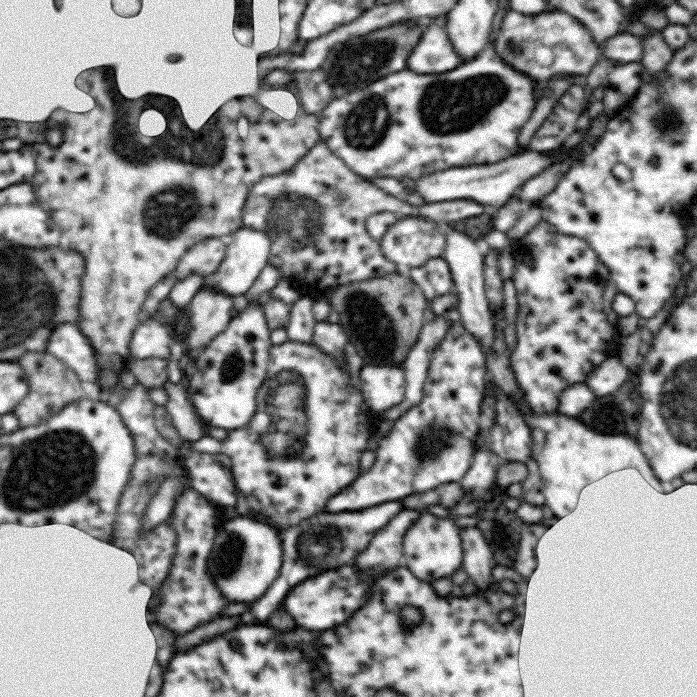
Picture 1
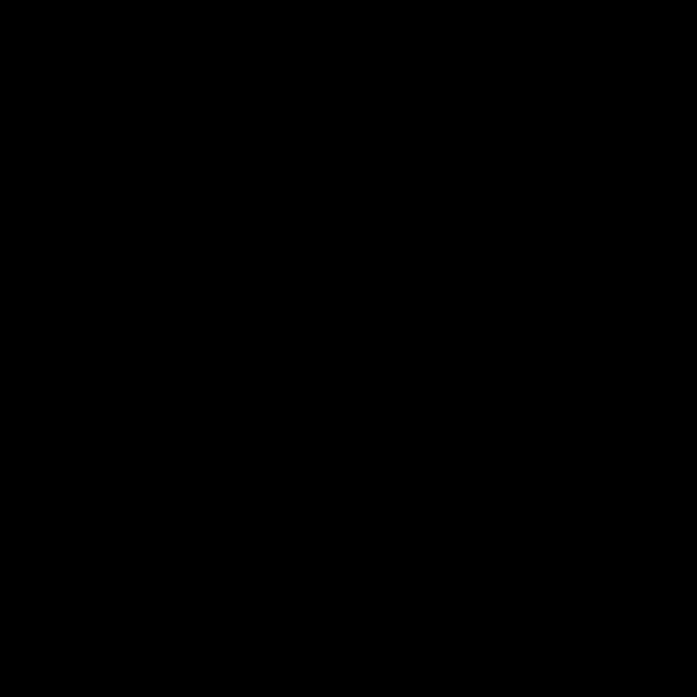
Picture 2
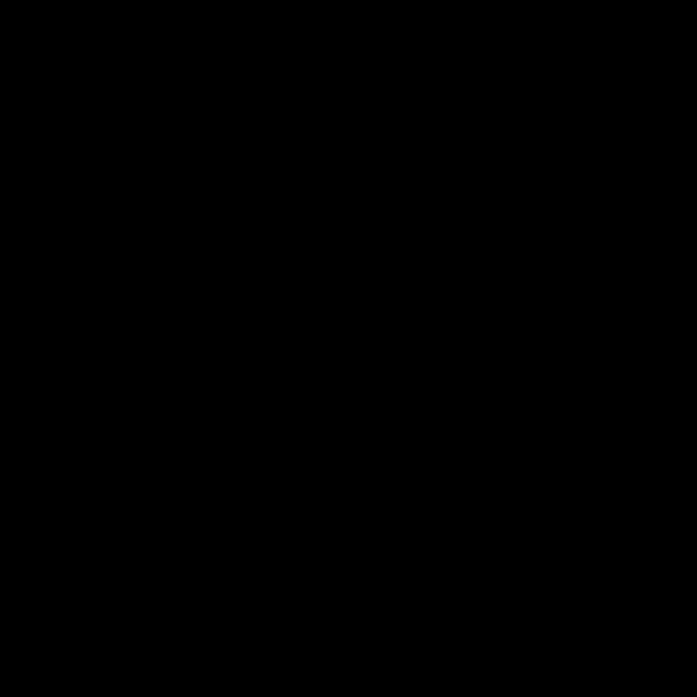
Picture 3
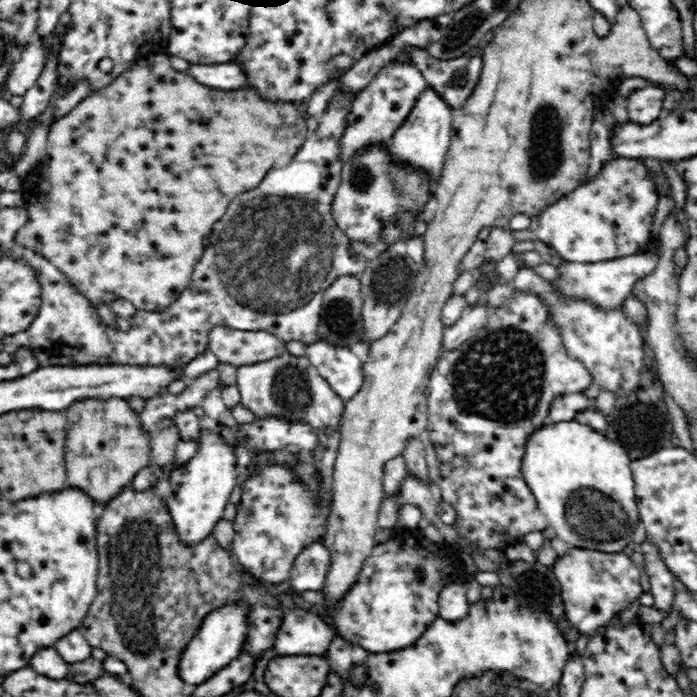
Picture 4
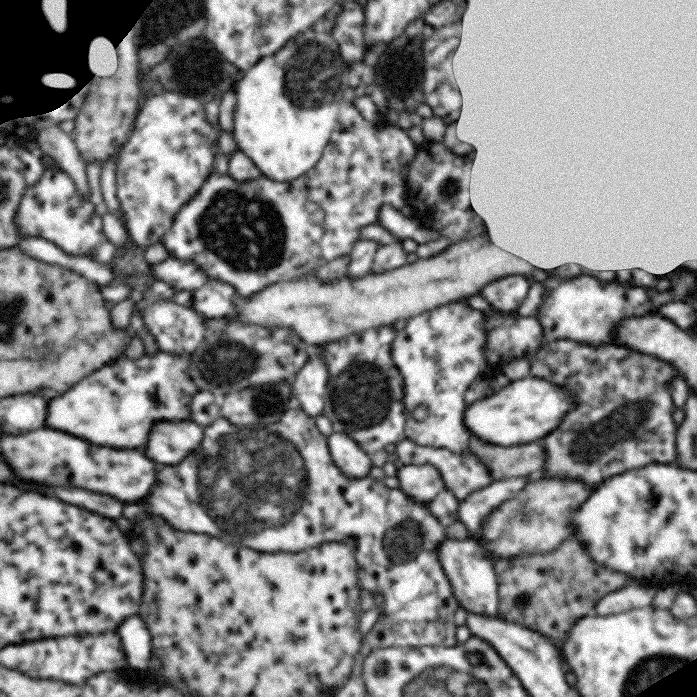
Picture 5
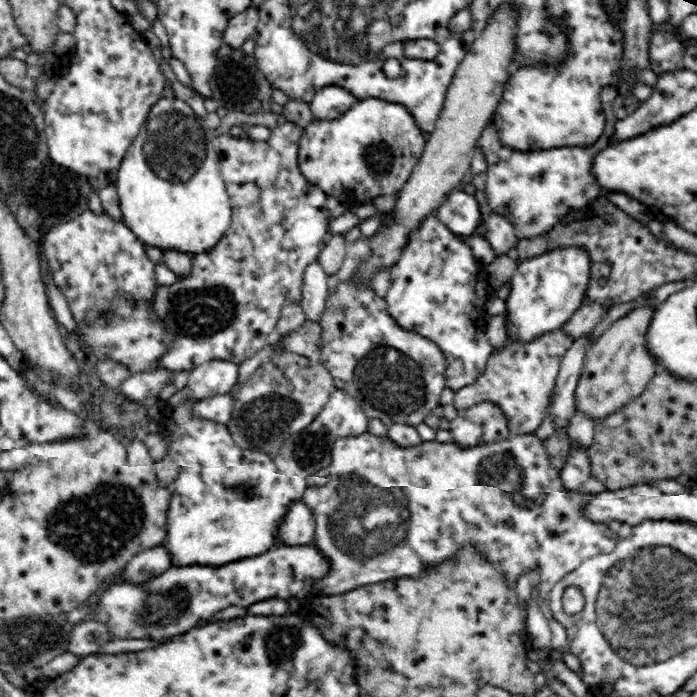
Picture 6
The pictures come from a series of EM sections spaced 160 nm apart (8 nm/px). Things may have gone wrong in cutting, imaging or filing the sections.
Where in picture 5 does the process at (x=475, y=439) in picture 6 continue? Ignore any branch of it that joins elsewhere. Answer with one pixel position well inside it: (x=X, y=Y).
(x=423, y=483)

